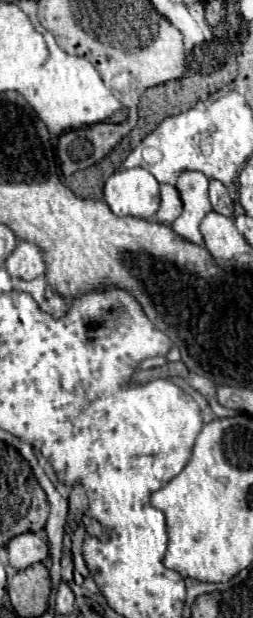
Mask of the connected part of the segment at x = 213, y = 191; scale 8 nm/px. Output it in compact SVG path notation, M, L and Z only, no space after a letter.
M217 180L209 182L209 198L211 198L215 212L219 212L223 216L233 216L233 212L235 212L233 200L221 182L217 182Z

